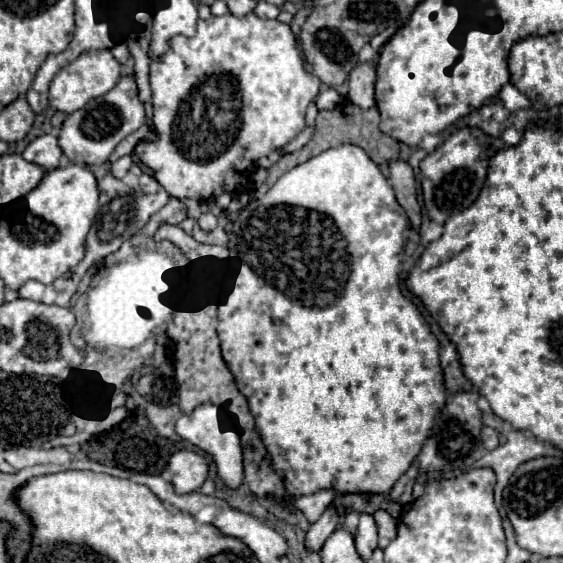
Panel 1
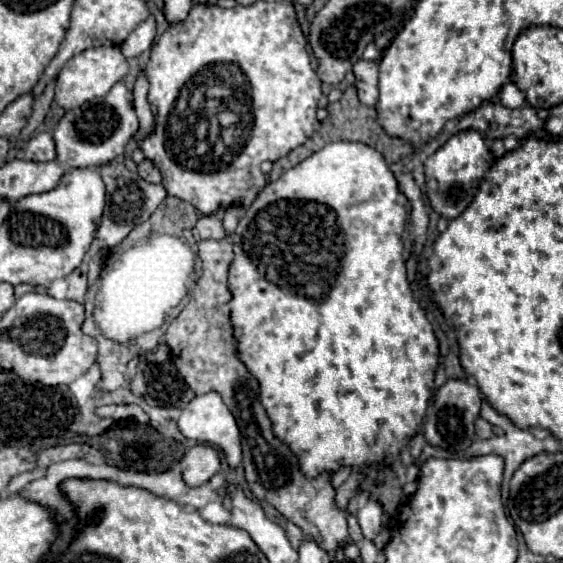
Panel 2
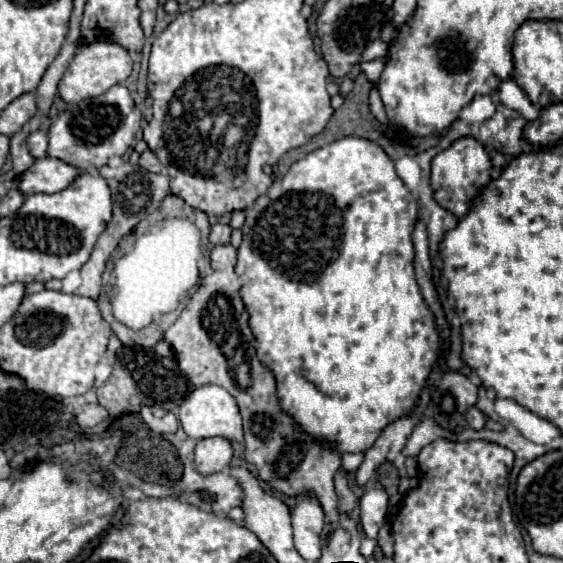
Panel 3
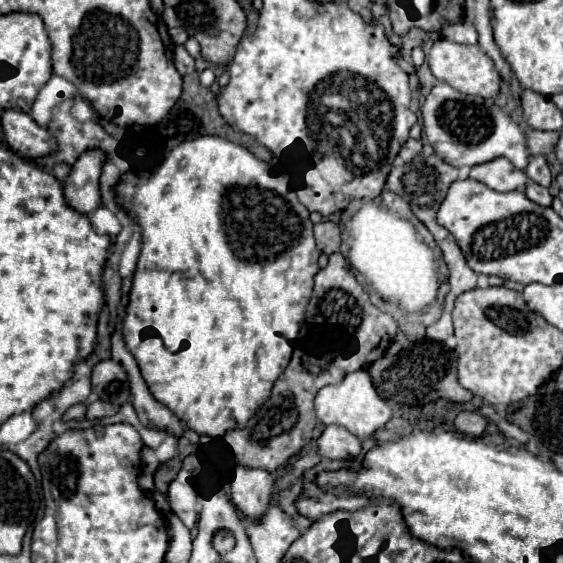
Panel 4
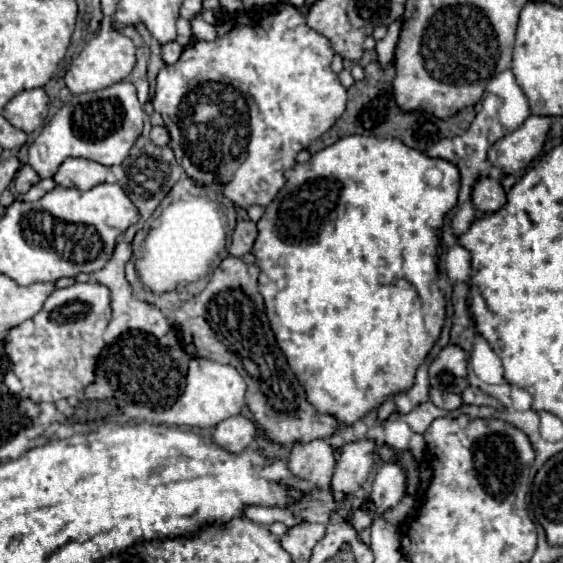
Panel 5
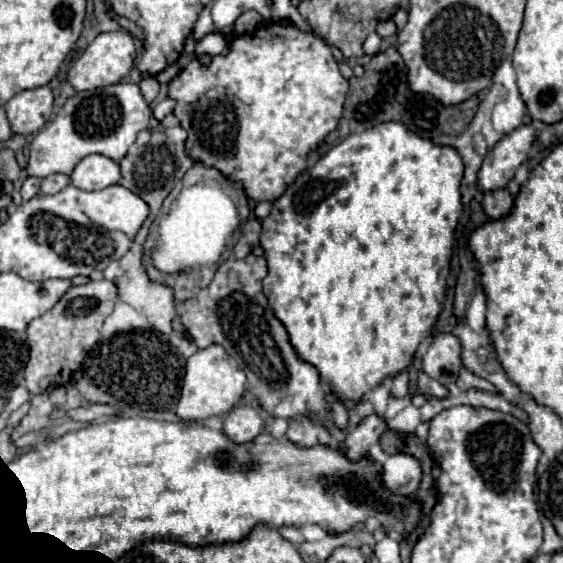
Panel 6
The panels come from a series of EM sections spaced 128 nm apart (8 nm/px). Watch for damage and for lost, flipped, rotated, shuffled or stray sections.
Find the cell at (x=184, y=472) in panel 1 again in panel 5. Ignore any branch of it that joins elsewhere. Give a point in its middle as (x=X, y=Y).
(x=235, y=435)

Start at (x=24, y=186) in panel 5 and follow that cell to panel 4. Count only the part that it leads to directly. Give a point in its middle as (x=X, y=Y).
(x=537, y=171)

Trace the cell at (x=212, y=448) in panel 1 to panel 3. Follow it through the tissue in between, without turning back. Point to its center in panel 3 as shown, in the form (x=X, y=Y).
(x=210, y=412)

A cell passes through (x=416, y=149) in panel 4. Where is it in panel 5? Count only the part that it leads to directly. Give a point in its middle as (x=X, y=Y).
(x=159, y=136)

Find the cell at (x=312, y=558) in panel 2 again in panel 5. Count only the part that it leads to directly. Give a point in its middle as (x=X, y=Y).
(x=314, y=462)

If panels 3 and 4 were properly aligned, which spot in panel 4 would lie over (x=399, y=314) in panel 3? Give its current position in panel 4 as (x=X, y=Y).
(x=163, y=314)

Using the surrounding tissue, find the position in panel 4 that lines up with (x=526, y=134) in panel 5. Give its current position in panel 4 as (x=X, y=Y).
(x=36, y=134)

